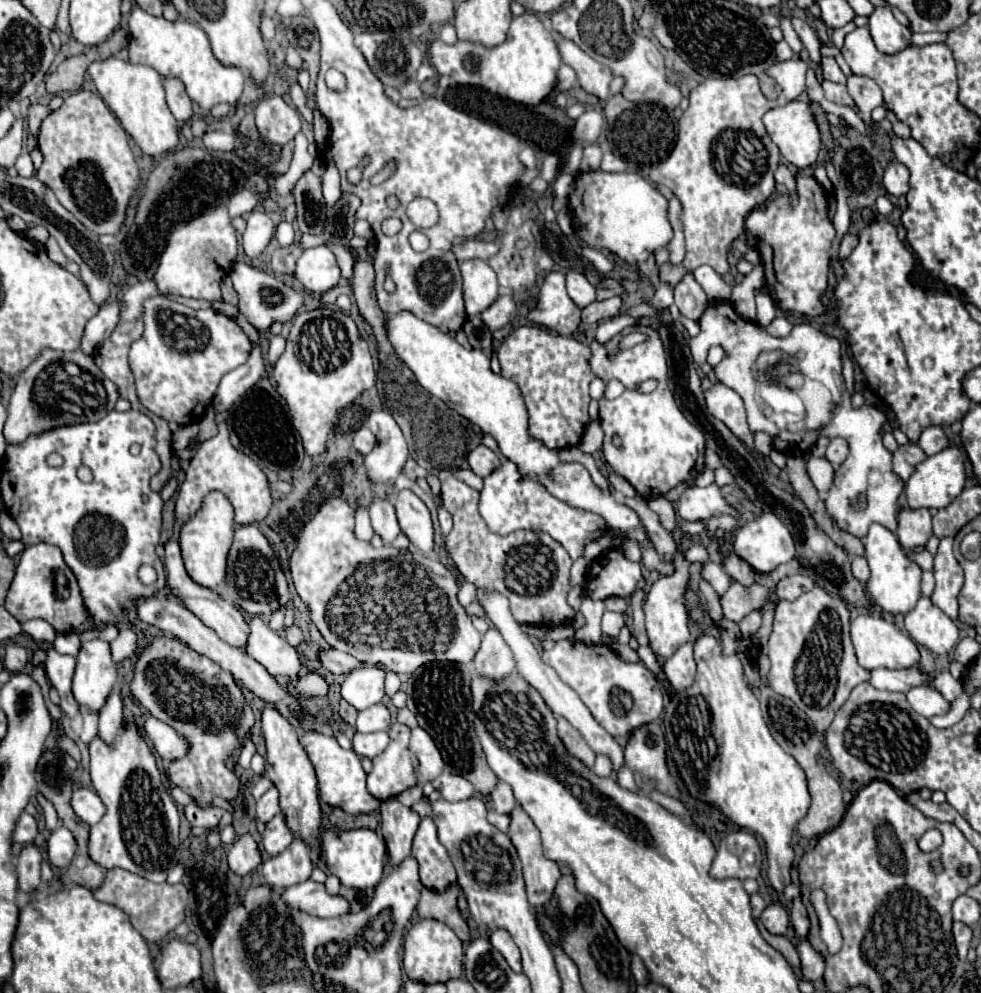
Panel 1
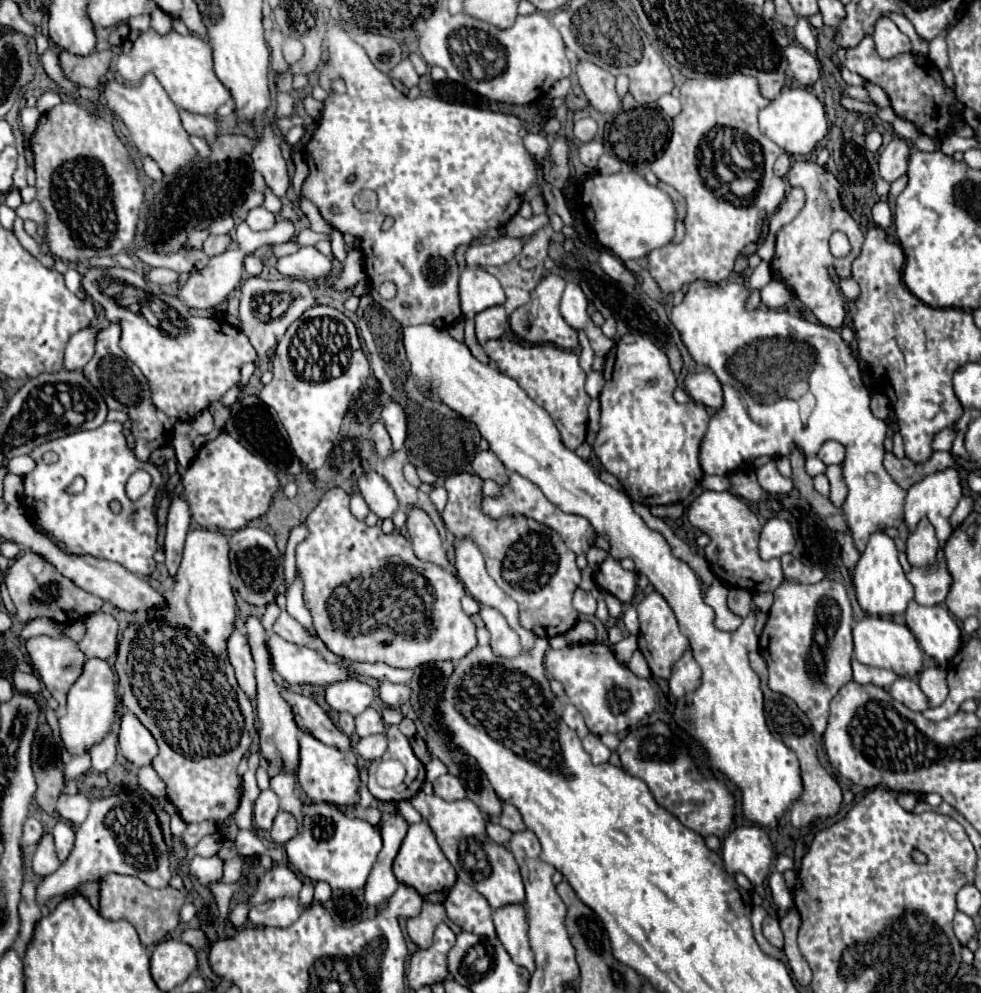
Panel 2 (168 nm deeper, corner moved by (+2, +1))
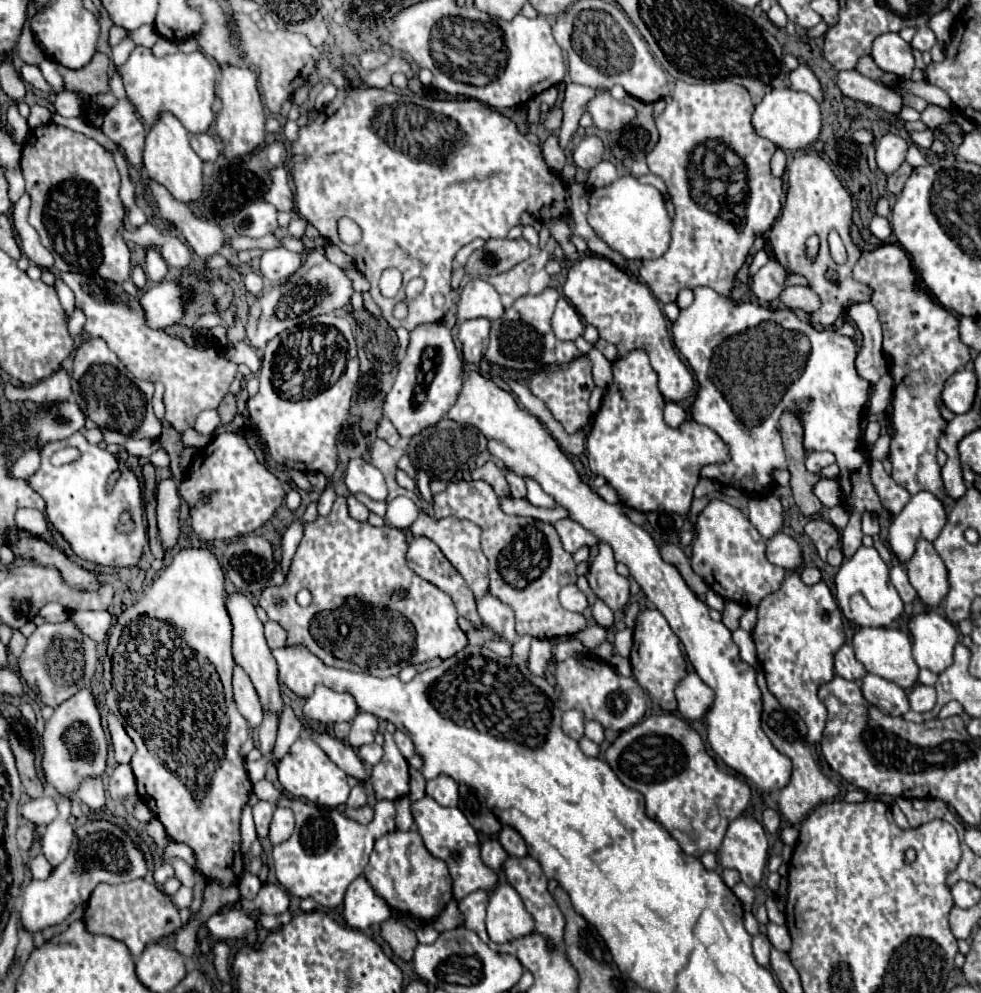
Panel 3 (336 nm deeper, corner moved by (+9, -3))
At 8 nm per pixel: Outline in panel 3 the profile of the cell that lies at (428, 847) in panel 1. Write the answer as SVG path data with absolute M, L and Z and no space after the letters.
M395 830L379 838L363 876L373 886L375 894L381 896L389 908L393 908L393 912L417 918L421 924L429 924L433 918L437 918L437 914L441 914L441 910L453 898L451 876L445 862L425 850L417 830Z

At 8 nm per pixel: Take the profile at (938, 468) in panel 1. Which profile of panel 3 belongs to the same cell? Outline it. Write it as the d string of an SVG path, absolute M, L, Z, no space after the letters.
M919 492L911 496L909 504L891 520L889 526L889 546L899 562L907 564L915 554L915 544L919 538L933 542L943 530L947 518L943 502L931 492Z

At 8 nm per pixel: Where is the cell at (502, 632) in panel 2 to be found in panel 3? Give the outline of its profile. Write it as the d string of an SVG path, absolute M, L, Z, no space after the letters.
M487 592L485 598L477 600L477 612L483 618L487 628L501 634L509 644L517 642L513 610L509 606L505 606L499 598L493 598L491 592Z

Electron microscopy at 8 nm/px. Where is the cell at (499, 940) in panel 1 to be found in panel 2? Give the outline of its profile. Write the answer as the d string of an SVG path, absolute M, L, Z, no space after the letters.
M504 906L494 912L494 928L498 934L498 940L508 950L510 958L524 966L528 972L534 970L534 954L528 944L528 924L526 924L526 912L522 906Z

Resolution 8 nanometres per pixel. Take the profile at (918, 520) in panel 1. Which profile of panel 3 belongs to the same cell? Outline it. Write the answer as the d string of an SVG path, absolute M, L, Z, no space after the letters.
M927 540L917 542L915 556L905 564L911 586L915 588L925 608L937 608L949 592L947 570L933 544Z

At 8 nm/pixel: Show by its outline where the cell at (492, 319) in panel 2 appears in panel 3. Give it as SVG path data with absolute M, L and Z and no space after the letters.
M475 318L475 320L465 320L459 326L459 342L461 342L461 352L465 362L479 366L483 358L483 350L487 348L489 340L489 328L491 322L485 318Z

